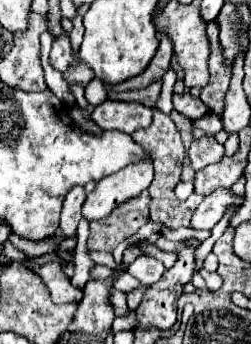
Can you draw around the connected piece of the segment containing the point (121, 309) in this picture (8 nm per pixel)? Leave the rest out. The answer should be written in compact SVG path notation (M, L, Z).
M110 290L108 304L112 304L116 316L126 316L126 314L130 312L130 308L126 306L126 294L122 294L122 292L118 292L118 290Z

